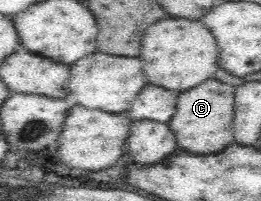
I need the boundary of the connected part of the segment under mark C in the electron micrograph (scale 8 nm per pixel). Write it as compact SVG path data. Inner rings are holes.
M214 78L204 81L198 87L178 93L176 113L168 121L168 127L176 135L176 145L192 155L210 155L222 151L226 146L235 143L232 119L234 117L235 86L222 83Z

